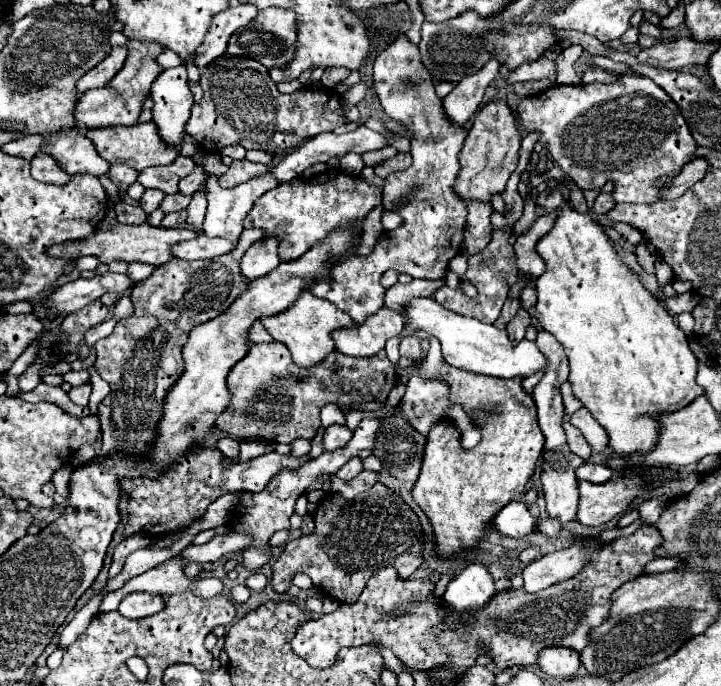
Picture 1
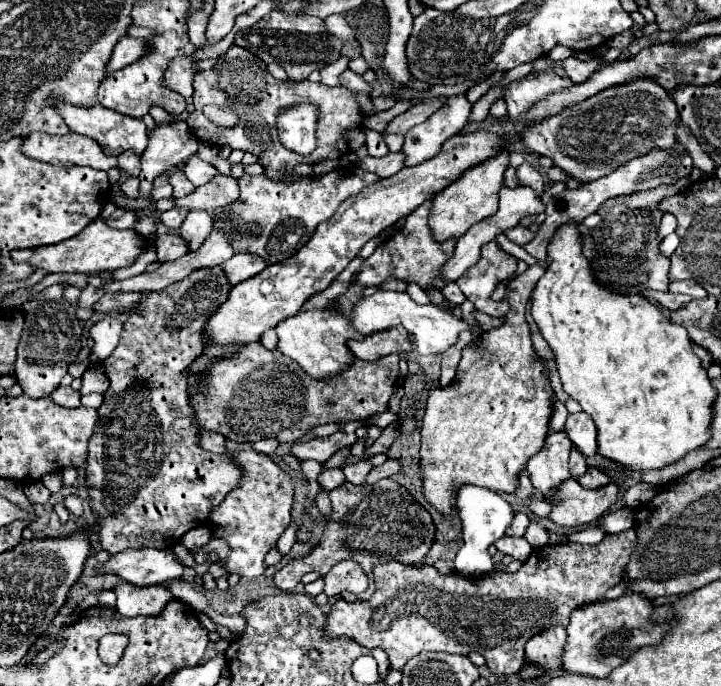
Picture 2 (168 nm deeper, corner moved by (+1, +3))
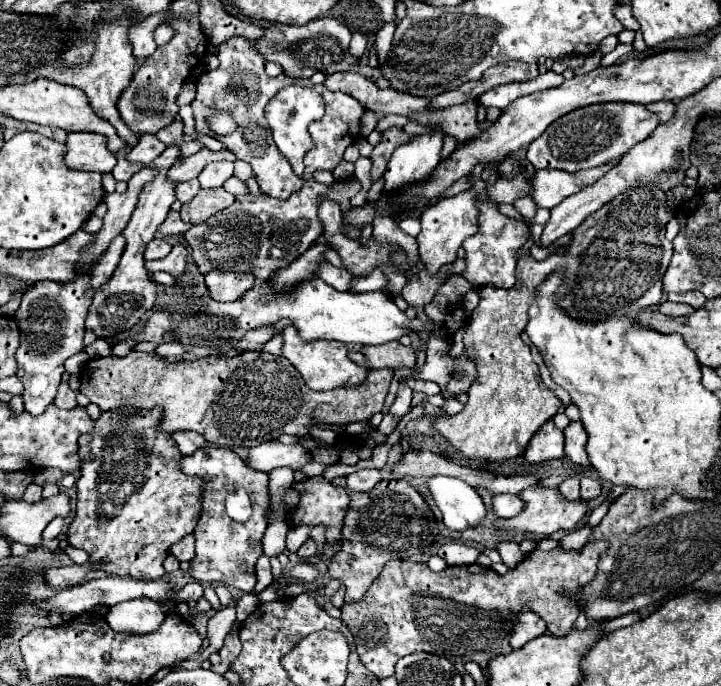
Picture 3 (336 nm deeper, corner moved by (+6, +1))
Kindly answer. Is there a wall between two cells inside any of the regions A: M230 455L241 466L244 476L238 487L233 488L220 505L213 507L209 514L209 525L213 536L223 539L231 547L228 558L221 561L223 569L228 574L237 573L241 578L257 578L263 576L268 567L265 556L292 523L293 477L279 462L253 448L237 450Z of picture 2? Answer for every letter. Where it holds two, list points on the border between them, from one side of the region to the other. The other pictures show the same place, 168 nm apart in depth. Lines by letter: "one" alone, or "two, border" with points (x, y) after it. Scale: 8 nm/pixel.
A: one

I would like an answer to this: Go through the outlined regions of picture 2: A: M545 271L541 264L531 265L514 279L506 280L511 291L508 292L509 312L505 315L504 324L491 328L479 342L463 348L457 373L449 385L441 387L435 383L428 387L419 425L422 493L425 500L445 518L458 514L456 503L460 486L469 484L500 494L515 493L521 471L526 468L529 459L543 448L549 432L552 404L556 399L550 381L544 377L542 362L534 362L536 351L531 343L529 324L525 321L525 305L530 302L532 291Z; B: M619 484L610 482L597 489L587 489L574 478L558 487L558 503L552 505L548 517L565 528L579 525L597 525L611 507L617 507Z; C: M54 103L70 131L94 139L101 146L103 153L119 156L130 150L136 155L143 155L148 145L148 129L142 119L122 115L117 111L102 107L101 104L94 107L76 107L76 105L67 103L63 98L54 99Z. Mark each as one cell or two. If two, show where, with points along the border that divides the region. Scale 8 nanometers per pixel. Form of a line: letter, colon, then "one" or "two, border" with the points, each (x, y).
A: one
B: one
C: one

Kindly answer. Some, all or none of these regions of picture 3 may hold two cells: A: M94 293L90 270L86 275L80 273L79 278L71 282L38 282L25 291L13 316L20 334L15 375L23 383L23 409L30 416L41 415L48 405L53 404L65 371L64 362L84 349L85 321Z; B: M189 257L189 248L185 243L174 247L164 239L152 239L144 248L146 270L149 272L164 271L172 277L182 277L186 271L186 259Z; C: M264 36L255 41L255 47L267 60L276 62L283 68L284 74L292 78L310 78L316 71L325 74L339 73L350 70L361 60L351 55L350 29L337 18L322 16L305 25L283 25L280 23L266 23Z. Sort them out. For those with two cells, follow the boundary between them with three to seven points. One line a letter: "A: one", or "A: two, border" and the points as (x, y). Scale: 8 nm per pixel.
A: one
B: two, border (172, 246), (162, 258), (145, 262)
C: one

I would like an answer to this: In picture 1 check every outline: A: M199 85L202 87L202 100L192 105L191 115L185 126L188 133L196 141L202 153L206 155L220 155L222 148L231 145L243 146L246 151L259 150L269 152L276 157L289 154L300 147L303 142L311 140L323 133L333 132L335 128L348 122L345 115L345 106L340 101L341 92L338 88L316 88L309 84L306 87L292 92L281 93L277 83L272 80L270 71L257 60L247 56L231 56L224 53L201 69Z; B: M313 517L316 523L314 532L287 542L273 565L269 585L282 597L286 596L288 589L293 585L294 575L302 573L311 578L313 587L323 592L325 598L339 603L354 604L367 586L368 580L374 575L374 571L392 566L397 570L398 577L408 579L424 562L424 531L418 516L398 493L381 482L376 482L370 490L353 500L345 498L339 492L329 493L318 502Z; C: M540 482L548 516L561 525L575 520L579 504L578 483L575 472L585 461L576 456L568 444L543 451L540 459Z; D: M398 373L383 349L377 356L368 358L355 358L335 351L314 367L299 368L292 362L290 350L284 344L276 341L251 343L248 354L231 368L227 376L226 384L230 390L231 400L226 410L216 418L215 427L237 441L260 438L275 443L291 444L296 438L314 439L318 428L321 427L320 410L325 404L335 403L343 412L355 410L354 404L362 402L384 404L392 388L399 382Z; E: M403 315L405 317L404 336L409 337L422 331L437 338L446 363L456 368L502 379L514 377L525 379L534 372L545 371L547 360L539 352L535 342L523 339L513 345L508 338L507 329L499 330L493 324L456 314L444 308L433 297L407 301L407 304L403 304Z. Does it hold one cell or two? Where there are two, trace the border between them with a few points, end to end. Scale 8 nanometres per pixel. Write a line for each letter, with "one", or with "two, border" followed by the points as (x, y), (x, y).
A: one
B: one
C: one
D: one
E: one

